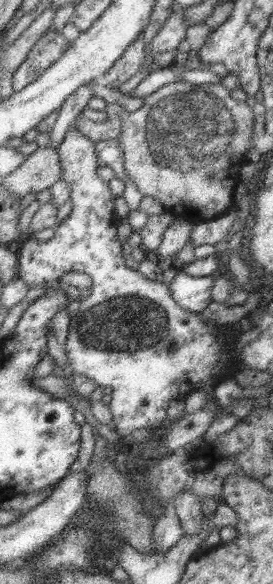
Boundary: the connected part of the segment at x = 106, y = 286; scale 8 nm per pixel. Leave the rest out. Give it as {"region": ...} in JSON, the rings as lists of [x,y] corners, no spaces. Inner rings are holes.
{"region":[[[80,110],[80,112],[78,112],[78,116],[76,116],[76,118],[74,118],[74,120],[72,120],[72,124],[70,124],[70,128],[68,128],[68,130],[66,130],[66,134],[64,135],[64,138],[62,138],[62,142],[60,142],[60,144],[57,146],[57,152],[58,152],[58,158],[60,158],[60,168],[62,168],[62,176],[61,179],[64,180],[64,182],[68,182],[68,184],[70,184],[70,193],[68,195],[68,200],[70,201],[70,203],[72,203],[72,210],[70,210],[70,213],[68,214],[68,218],[66,218],[65,220],[62,220],[58,225],[56,225],[56,232],[54,234],[54,236],[52,236],[52,238],[50,240],[46,240],[46,241],[38,241],[38,240],[34,240],[32,237],[28,239],[27,242],[24,242],[20,248],[20,250],[18,250],[18,264],[19,264],[19,269],[18,269],[18,277],[20,277],[20,279],[22,279],[22,281],[24,281],[26,283],[26,285],[28,285],[28,288],[30,287],[39,287],[43,284],[48,284],[50,281],[52,280],[57,280],[59,281],[59,278],[64,274],[64,273],[68,273],[68,272],[76,272],[76,273],[85,273],[86,275],[88,275],[88,277],[91,278],[91,292],[88,296],[86,296],[85,298],[81,298],[80,299],[80,306],[78,307],[78,309],[76,310],[76,313],[74,314],[74,316],[69,317],[69,326],[67,329],[67,334],[65,337],[65,343],[66,343],[66,360],[68,360],[68,368],[70,368],[70,370],[72,370],[72,372],[74,372],[74,374],[82,374],[82,376],[86,376],[86,378],[90,378],[90,380],[94,380],[94,384],[97,384],[97,386],[110,386],[111,387],[111,401],[109,402],[108,406],[110,408],[110,412],[112,414],[112,421],[114,424],[114,429],[116,430],[118,436],[120,436],[120,438],[122,438],[126,443],[130,444],[130,432],[136,428],[153,428],[155,426],[158,426],[162,421],[164,422],[165,419],[165,412],[166,412],[166,408],[168,406],[168,402],[170,402],[170,400],[174,400],[175,398],[181,398],[181,399],[185,399],[187,398],[187,396],[189,396],[189,394],[193,391],[198,391],[200,390],[200,387],[202,387],[202,383],[204,383],[204,381],[208,381],[208,379],[210,380],[220,380],[220,379],[224,379],[224,378],[231,378],[233,374],[235,374],[235,372],[237,372],[240,368],[240,364],[244,364],[244,368],[252,368],[252,362],[254,360],[253,358],[253,352],[254,350],[252,350],[252,346],[250,346],[250,341],[246,344],[244,344],[244,346],[242,346],[242,348],[238,348],[238,346],[236,346],[236,344],[234,344],[233,342],[235,342],[235,340],[237,340],[237,336],[238,335],[234,335],[230,329],[232,326],[225,326],[225,328],[227,328],[227,330],[229,330],[229,334],[231,334],[231,338],[228,341],[225,341],[224,343],[216,343],[215,342],[215,336],[219,336],[219,330],[221,330],[221,326],[216,325],[216,322],[208,322],[208,320],[202,320],[202,318],[200,318],[200,311],[199,312],[190,312],[190,310],[184,310],[182,308],[180,308],[180,306],[178,306],[178,304],[176,304],[174,302],[174,298],[172,298],[172,296],[170,296],[170,290],[168,290],[168,286],[166,286],[166,284],[161,283],[161,282],[156,282],[153,280],[148,280],[148,278],[144,277],[142,274],[139,274],[137,272],[137,270],[130,270],[130,268],[127,268],[125,266],[124,263],[124,259],[123,256],[120,254],[120,251],[122,250],[122,248],[120,247],[120,240],[118,240],[118,236],[116,236],[117,233],[117,224],[118,224],[118,217],[116,216],[114,210],[113,210],[113,206],[114,206],[114,196],[111,194],[109,188],[108,188],[108,183],[105,180],[102,180],[100,177],[98,177],[98,175],[96,174],[96,169],[99,166],[99,164],[97,163],[97,158],[96,158],[96,153],[94,152],[94,142],[92,142],[92,140],[88,140],[88,138],[84,138],[84,136],[82,136],[82,134],[80,134],[80,132],[78,132],[78,130],[76,130],[76,121],[78,121],[78,119],[82,119],[82,110]]]}

